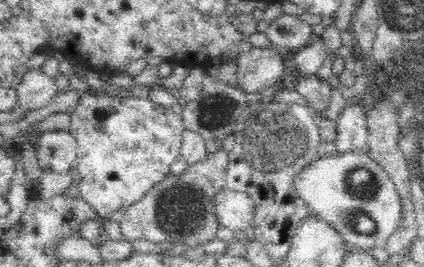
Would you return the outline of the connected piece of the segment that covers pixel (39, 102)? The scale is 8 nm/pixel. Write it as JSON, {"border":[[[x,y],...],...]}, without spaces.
{"border":[[[38,69],[26,71],[18,85],[19,105],[22,109],[40,109],[58,96],[63,90],[45,72]]]}

